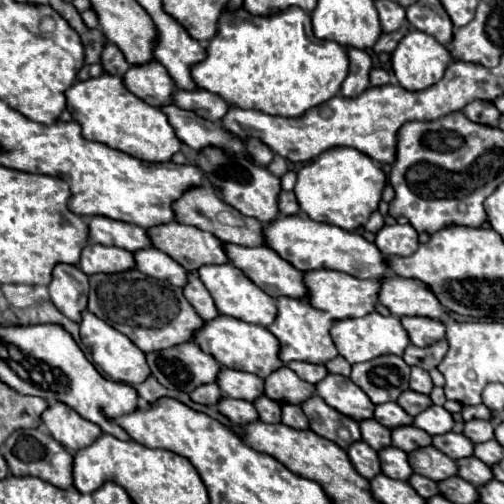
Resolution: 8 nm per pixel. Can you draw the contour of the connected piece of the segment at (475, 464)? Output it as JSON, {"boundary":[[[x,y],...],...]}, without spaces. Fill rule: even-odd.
{"boundary":[[[477,457],[459,459],[457,465],[459,465],[459,477],[463,477],[465,481],[469,481],[475,487],[483,487],[493,479],[491,467],[485,465],[483,461],[479,461]]]}

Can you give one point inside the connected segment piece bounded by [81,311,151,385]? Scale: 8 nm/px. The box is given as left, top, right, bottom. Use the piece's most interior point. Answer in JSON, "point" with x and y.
{"point":[117,355]}

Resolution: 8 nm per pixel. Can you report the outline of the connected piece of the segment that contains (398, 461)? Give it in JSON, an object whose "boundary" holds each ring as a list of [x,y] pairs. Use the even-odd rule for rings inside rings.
{"boundary":[[[385,447],[385,449],[379,451],[379,459],[381,459],[381,471],[383,471],[383,475],[387,475],[391,479],[409,481],[409,477],[413,475],[413,469],[409,465],[409,457],[401,449]]]}

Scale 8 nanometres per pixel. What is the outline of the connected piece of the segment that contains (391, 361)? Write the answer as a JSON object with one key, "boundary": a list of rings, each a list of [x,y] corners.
{"boundary":[[[383,355],[353,365],[349,379],[361,387],[375,405],[381,405],[397,401],[399,395],[409,389],[409,377],[411,367],[403,361],[403,357]]]}

